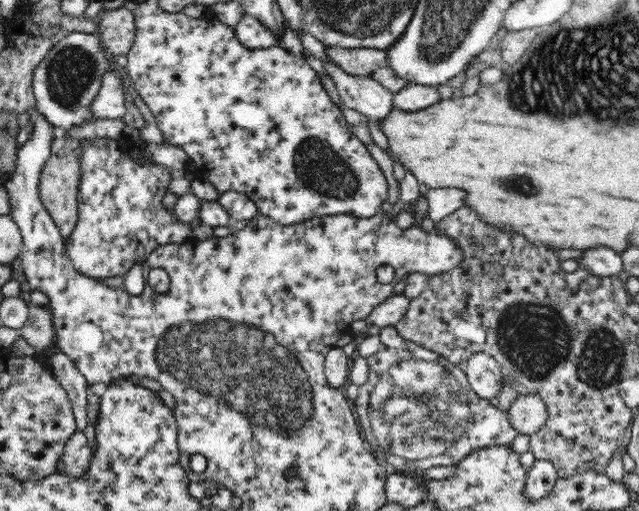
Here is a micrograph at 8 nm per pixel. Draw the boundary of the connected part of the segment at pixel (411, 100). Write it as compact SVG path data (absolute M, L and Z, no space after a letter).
M408 84L393 94L393 107L406 112L420 111L440 100L435 86Z

